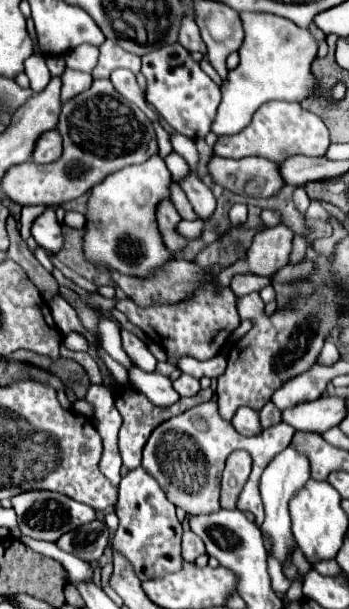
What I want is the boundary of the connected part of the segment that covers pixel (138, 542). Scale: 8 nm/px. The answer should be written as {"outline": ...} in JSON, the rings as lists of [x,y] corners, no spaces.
{"outline":[[[142,467],[128,471],[122,477],[114,511],[120,519],[120,525],[110,543],[112,551],[126,557],[126,561],[130,561],[140,581],[164,577],[166,573],[174,573],[182,569],[184,565],[184,557],[180,549],[182,525],[176,519],[176,507],[168,501],[160,485]]]}

